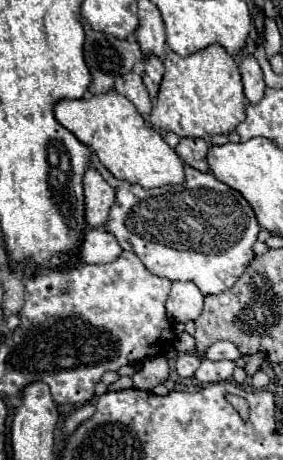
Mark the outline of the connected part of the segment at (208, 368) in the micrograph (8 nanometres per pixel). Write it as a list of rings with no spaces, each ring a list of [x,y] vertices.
[[[202,359],[198,371],[194,373],[194,377],[200,383],[218,383],[218,381],[230,381],[232,379],[232,371],[234,371],[234,363],[232,361],[210,361],[210,359]]]

